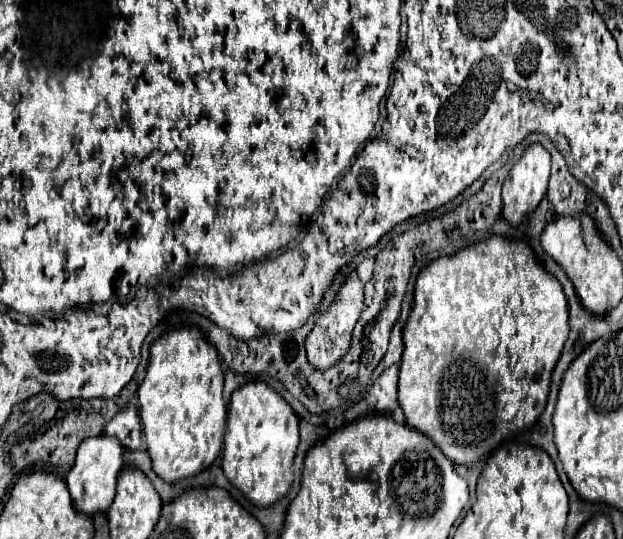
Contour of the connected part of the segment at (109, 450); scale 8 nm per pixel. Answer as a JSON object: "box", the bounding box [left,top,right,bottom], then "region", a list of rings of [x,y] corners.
{"box":[66,436,122,514],"region":[[[94,436],[86,438],[78,446],[76,462],[72,470],[66,476],[66,484],[74,502],[74,508],[84,512],[84,514],[94,514],[94,512],[106,512],[114,500],[116,494],[116,478],[118,472],[122,470],[122,446],[118,440],[110,436]]]}

